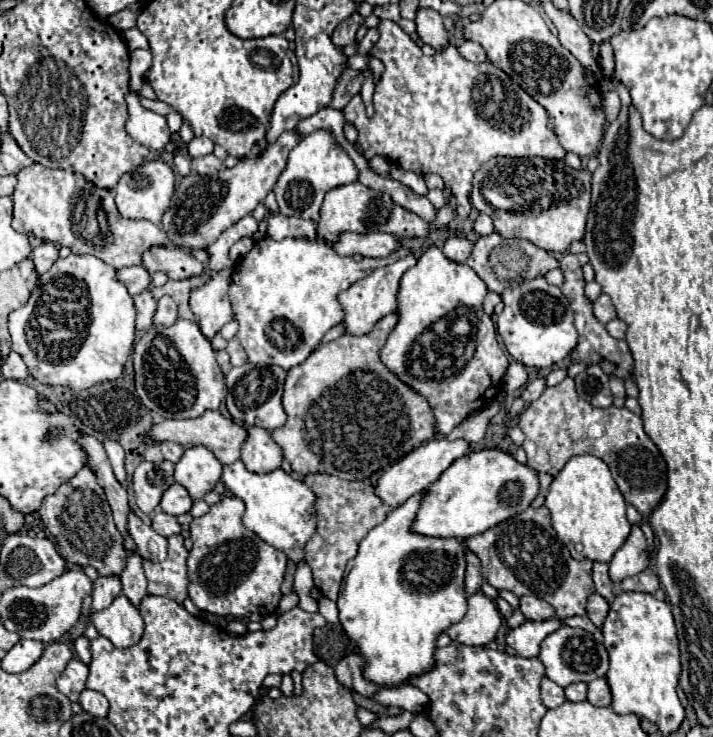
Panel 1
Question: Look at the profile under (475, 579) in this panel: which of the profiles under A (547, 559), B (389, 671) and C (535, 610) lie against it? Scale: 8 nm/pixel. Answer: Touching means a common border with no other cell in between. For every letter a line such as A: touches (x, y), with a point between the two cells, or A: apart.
A: touches (480, 562)
B: touches (464, 575)
C: apart

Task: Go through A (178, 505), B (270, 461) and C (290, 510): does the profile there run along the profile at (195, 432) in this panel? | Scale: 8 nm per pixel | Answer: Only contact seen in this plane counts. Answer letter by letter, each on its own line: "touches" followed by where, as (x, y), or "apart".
A: apart
B: touches (243, 443)
C: touches (232, 462)

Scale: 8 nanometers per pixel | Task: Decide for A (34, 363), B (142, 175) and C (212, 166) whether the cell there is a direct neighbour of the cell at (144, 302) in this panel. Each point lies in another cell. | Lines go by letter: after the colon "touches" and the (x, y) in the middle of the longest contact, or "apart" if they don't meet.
A: touches (135, 313)
B: apart
C: apart

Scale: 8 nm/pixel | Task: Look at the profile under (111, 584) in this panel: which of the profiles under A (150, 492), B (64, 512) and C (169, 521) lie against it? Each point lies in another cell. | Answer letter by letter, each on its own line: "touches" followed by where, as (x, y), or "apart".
A: apart
B: touches (109, 576)
C: apart

